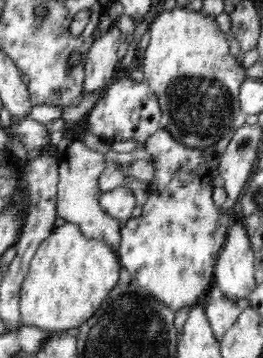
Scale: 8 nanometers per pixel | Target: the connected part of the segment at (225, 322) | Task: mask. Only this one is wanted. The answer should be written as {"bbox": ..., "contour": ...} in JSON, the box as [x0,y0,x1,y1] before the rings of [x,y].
{"bbox":[204,297,241,342],"contour":[[[225,297],[213,299],[204,307],[208,322],[212,327],[215,340],[220,342],[228,329],[237,321],[241,313],[241,306],[234,300]]]}

